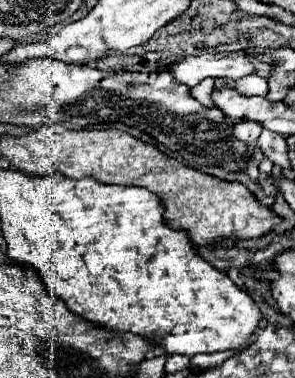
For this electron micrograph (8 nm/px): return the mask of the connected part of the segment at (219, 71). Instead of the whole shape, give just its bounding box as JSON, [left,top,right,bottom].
[168,51,254,87]

